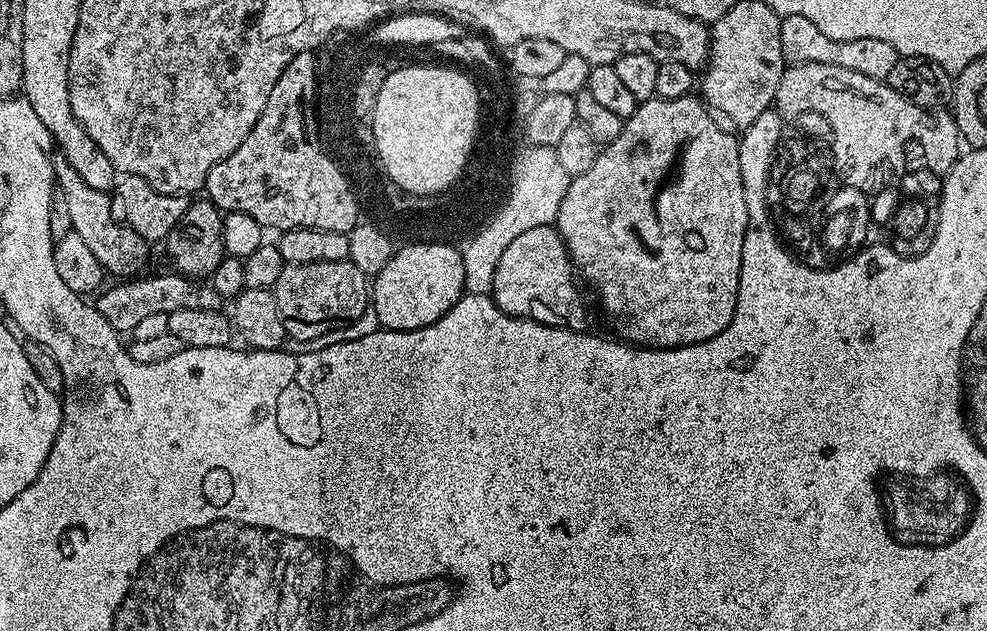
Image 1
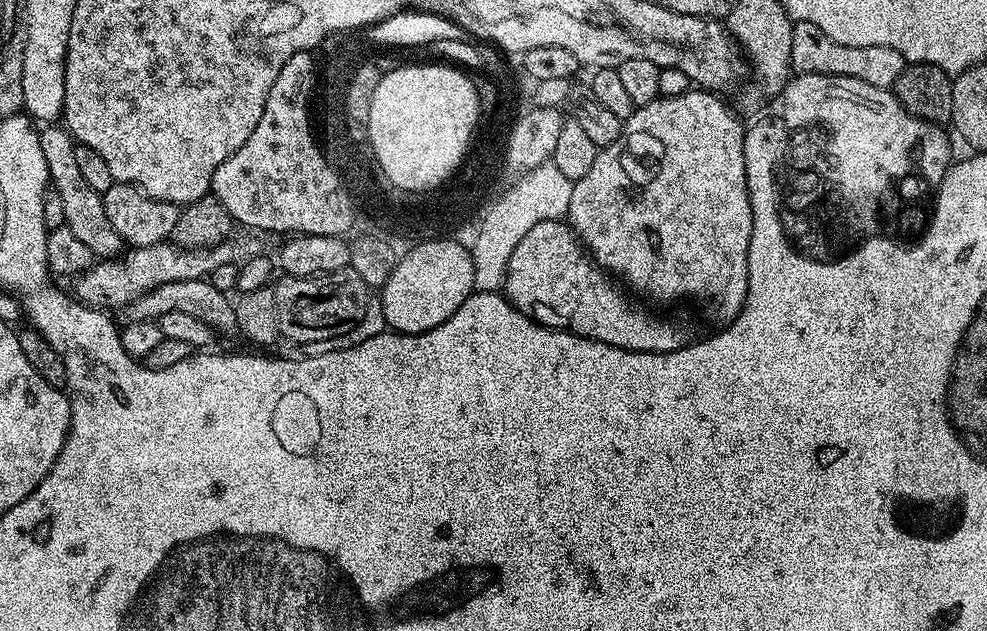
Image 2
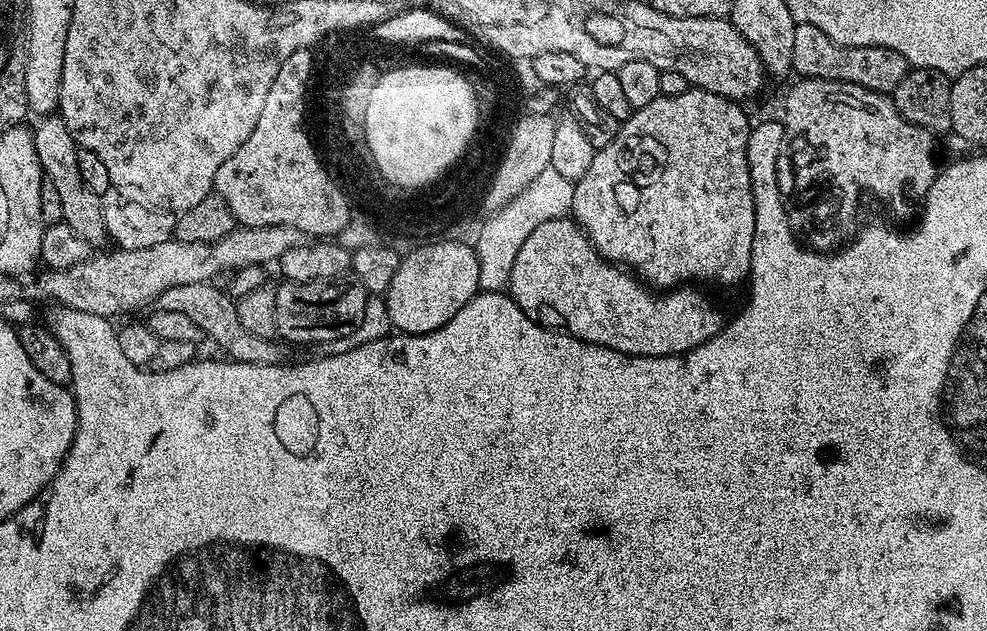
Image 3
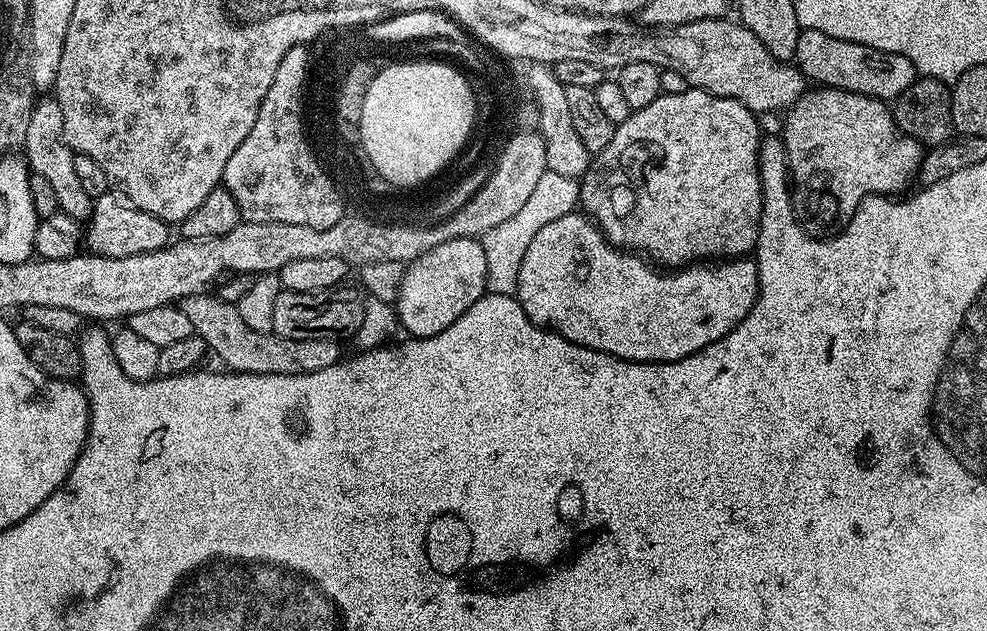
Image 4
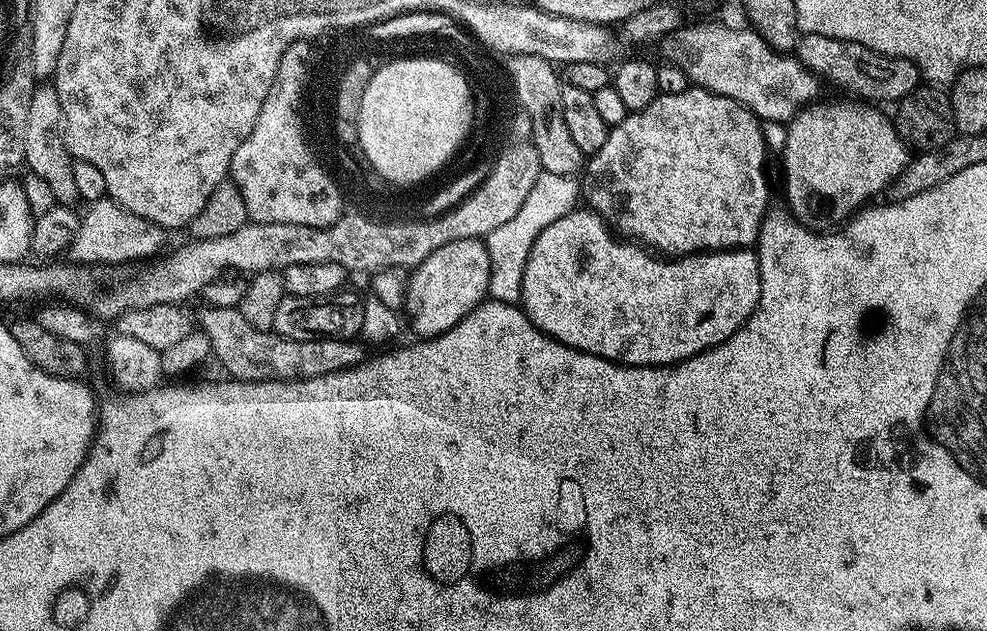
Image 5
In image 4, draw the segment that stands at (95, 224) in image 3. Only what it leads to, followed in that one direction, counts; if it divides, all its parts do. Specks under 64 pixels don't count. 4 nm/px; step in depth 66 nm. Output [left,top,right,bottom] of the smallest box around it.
[22,98,93,222]

